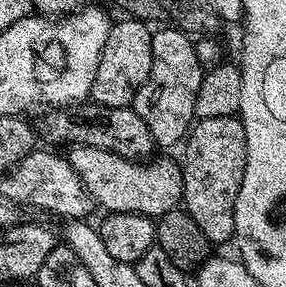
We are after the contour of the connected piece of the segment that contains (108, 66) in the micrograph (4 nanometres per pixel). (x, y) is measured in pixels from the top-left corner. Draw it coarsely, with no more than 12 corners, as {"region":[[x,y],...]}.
{"region":[[121,19],[103,43],[92,104],[132,106],[151,75],[146,22]]}

